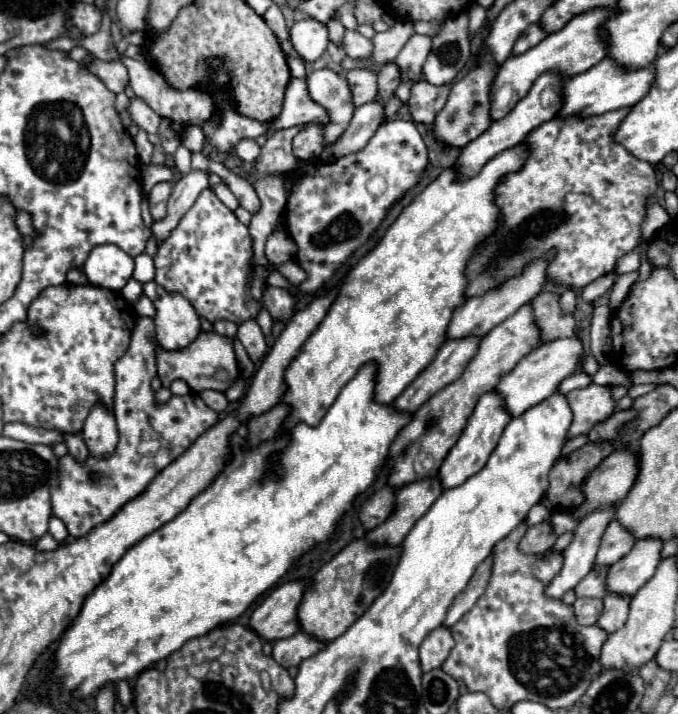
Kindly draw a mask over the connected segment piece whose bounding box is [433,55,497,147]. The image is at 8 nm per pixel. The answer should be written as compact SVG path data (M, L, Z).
M483 55L483 59L477 65L473 65L467 71L467 75L451 87L451 95L449 95L443 111L439 111L439 115L433 121L433 135L439 143L451 145L451 147L465 147L491 125L489 87L491 87L491 79L495 77L495 71L497 71L497 67L491 63L491 57Z

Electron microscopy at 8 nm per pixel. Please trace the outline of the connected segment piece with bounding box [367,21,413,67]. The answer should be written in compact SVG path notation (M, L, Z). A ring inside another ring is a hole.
M397 21L391 29L383 33L375 33L375 37L371 39L373 53L367 61L377 67L391 63L411 35L413 35L413 23L407 23L407 21Z

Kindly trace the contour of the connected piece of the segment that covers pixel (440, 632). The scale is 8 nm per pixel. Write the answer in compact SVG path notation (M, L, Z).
M437 627L427 635L427 639L419 647L419 657L421 657L421 669L431 671L435 667L441 667L441 663L447 659L449 651L453 649L455 641L451 635L449 627Z

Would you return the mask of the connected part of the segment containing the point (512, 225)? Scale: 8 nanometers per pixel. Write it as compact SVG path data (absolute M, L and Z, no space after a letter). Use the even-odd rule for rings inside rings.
M629 109L597 117L551 119L525 137L527 159L521 171L507 173L495 187L499 227L479 243L465 267L465 297L481 297L511 277L523 275L527 263L553 253L547 281L581 291L591 281L615 271L617 261L639 245L647 201L657 191L651 163L635 159L611 139L611 131ZM567 195L585 195L589 201L567 201Z

